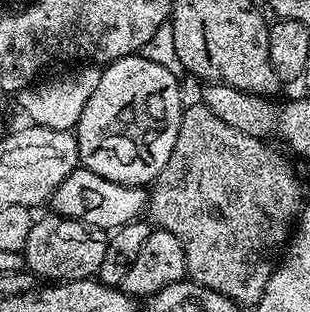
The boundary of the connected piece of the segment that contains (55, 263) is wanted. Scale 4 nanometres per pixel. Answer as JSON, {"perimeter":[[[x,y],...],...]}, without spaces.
{"perimeter":[[[53,212],[47,214],[47,218],[39,217],[35,220],[32,224],[32,232],[28,232],[26,247],[21,251],[25,269],[33,274],[35,279],[49,280],[54,284],[95,277],[100,268],[100,263],[104,260],[104,252],[108,241],[107,235],[93,226],[84,225],[77,218],[62,218]]]}

